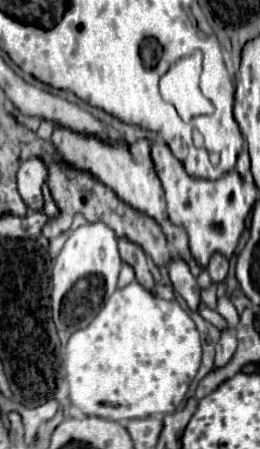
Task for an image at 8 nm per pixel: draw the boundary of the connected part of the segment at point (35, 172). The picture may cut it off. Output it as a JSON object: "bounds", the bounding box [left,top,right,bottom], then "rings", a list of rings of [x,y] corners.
{"bounds":[17,158,49,210],"rings":[[[31,158],[17,172],[17,188],[23,202],[35,210],[41,208],[41,184],[49,178],[49,166],[41,158]]]}

